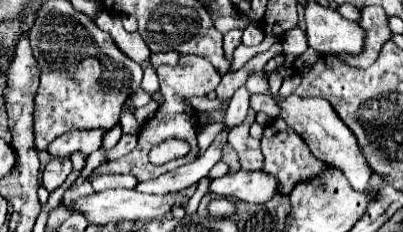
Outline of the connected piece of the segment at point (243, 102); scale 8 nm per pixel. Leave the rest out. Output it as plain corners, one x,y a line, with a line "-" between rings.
241,87
233,99
231,99
231,105
227,109
227,115
225,115
225,125
227,127
235,127
235,123
241,123
247,115
247,109
249,109
249,93
245,87

